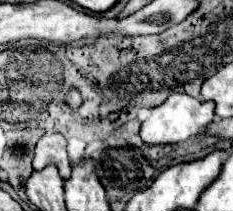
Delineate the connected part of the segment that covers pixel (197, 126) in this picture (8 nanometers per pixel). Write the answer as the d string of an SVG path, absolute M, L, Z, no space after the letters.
M170 94L166 102L156 106L152 114L140 126L140 138L146 146L166 146L166 144L180 144L188 138L194 138L206 124L214 120L214 106L210 102L200 104L196 98L188 94Z

